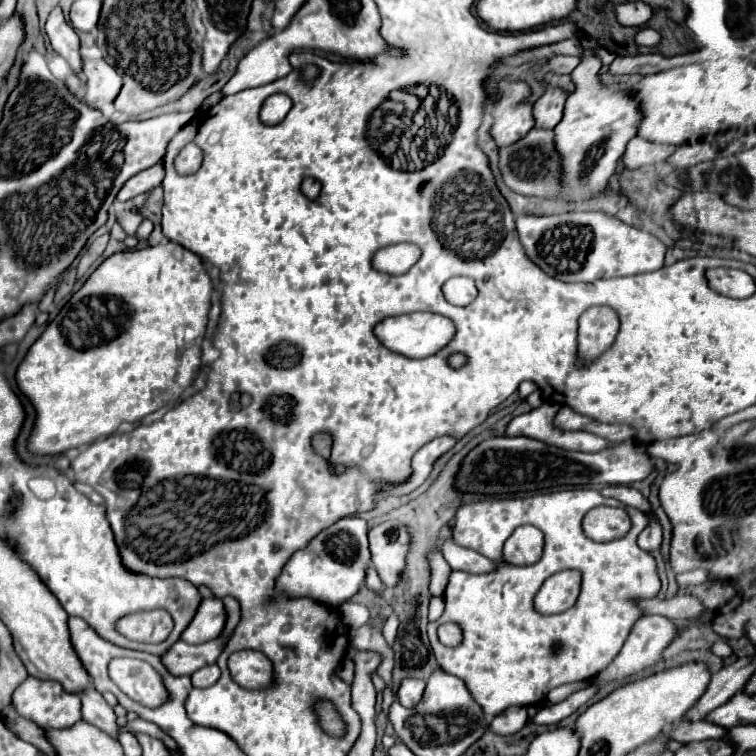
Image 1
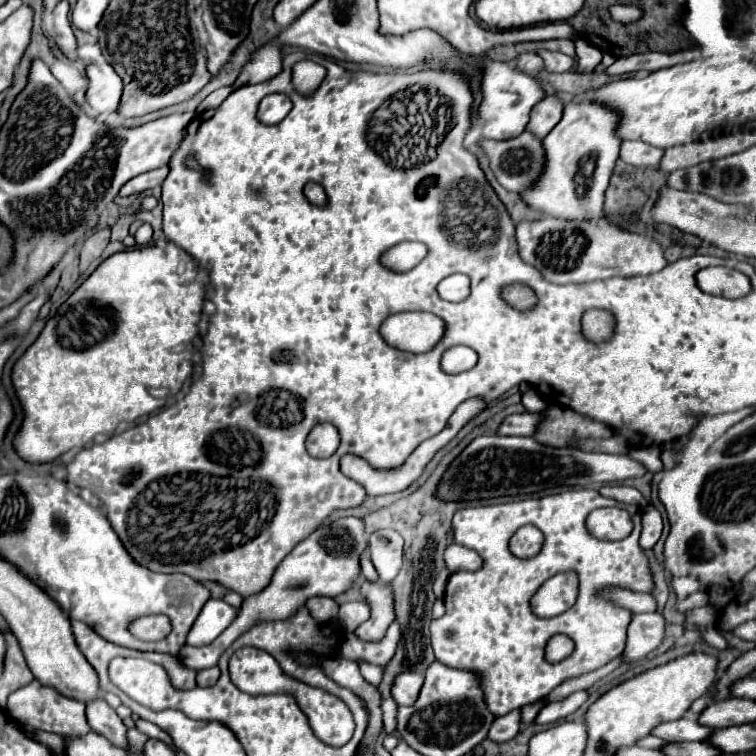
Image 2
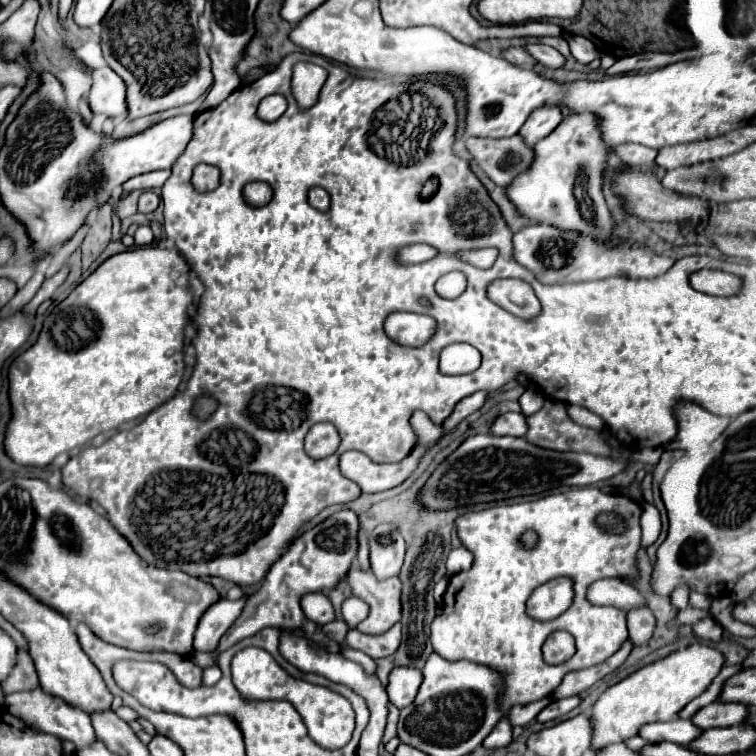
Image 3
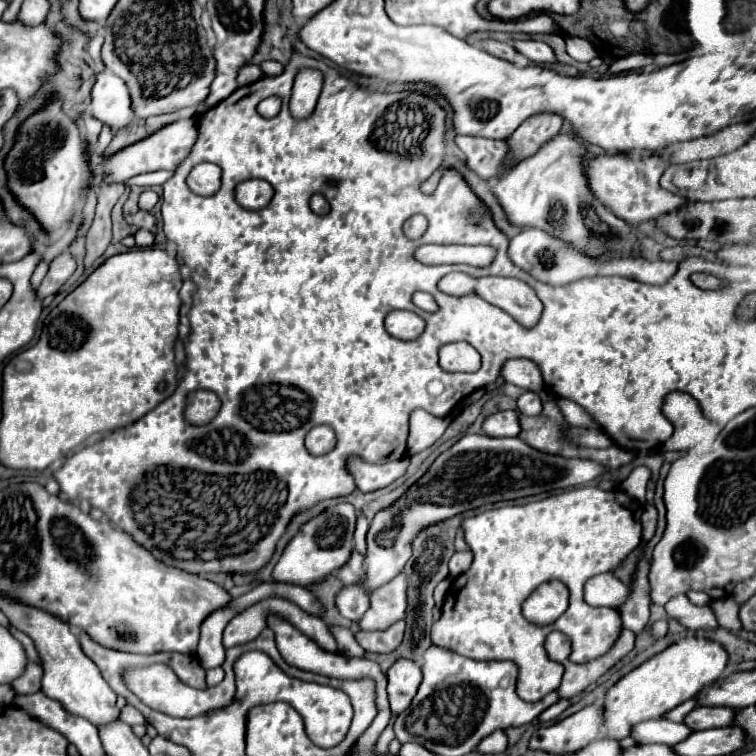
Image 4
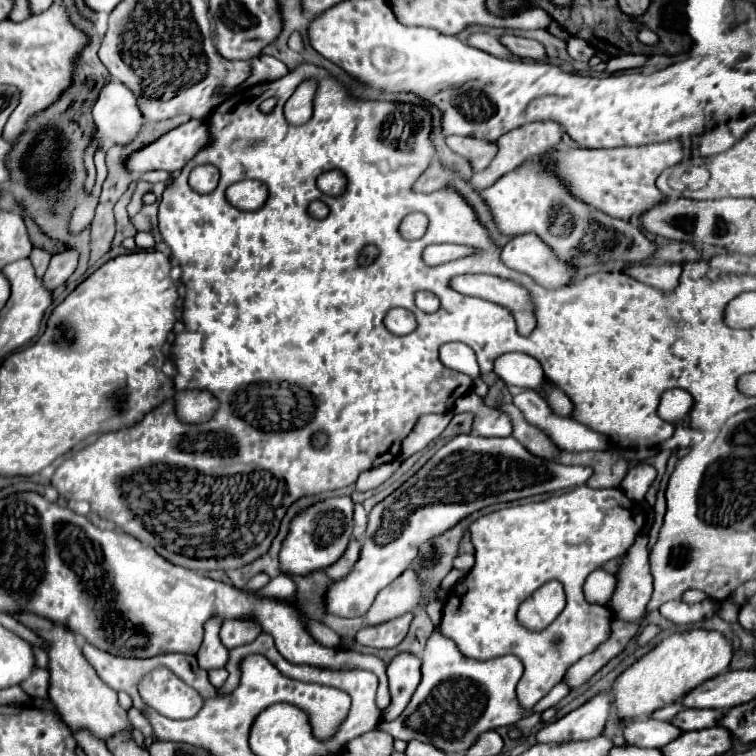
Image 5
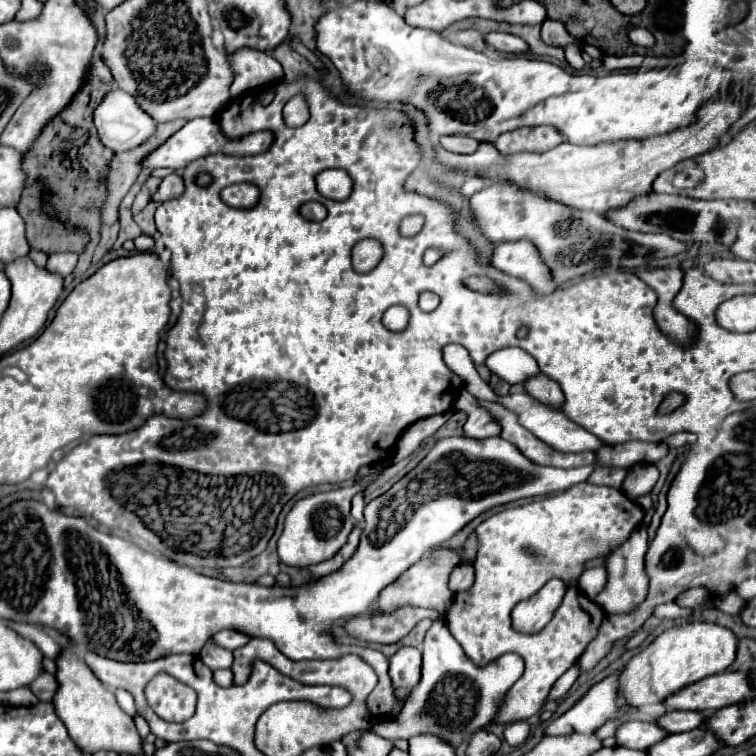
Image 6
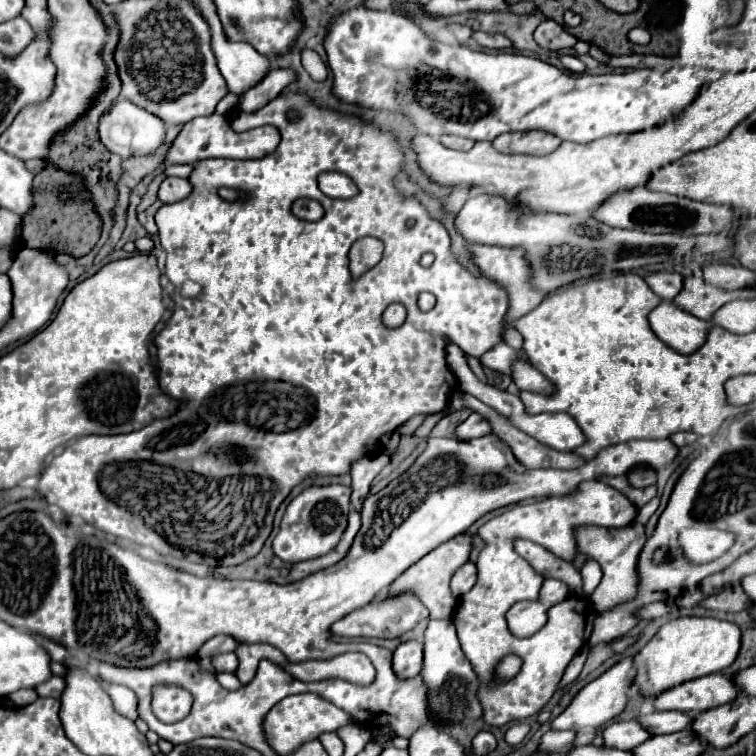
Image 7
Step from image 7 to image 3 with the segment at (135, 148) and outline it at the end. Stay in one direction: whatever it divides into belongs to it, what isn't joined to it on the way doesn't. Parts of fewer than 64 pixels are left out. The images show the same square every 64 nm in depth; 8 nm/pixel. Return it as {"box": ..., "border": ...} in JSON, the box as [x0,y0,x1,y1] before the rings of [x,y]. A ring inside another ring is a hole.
{"box":[88,66,126,116],"border":[[[108,66],[92,70],[92,88],[88,94],[88,104],[92,112],[106,116],[126,114],[126,86],[118,74]]]}

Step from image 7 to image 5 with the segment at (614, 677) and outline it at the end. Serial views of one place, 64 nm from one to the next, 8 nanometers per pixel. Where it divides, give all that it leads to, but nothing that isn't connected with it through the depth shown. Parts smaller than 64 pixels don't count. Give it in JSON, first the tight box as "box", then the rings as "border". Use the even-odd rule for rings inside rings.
{"box":[536,692,612,744],"border":[[[608,692],[594,696],[578,710],[540,728],[536,732],[536,744],[562,744],[562,742],[590,740],[600,736],[608,720],[610,706],[612,704]]]}

